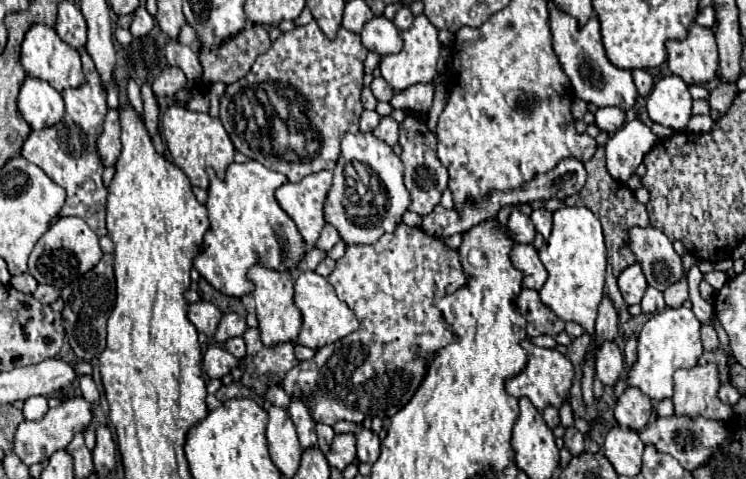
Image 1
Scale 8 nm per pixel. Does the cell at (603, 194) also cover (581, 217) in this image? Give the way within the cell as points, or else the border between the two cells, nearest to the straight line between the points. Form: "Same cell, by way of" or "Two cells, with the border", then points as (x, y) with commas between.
Two cells, with the border (566, 206), (588, 207), (599, 218), (599, 221), (601, 222), (607, 252), (607, 266), (604, 286), (604, 292), (606, 293)

